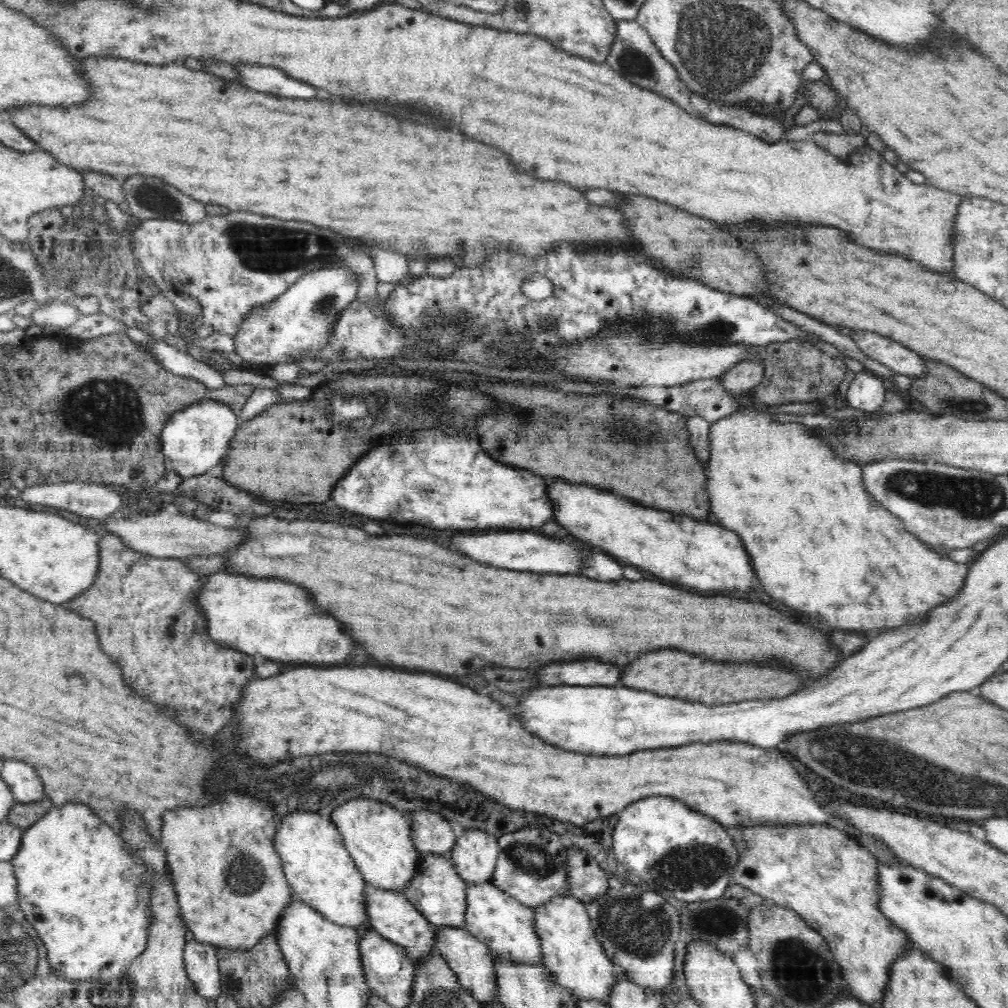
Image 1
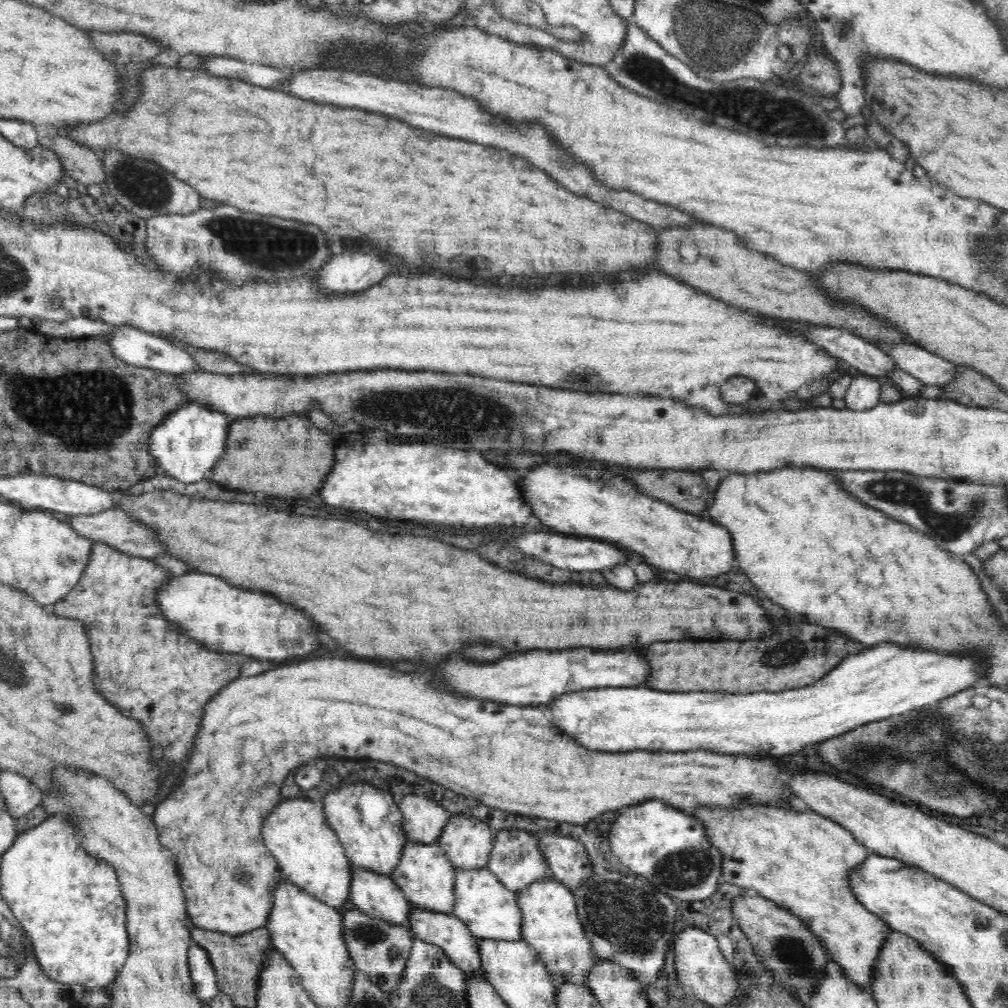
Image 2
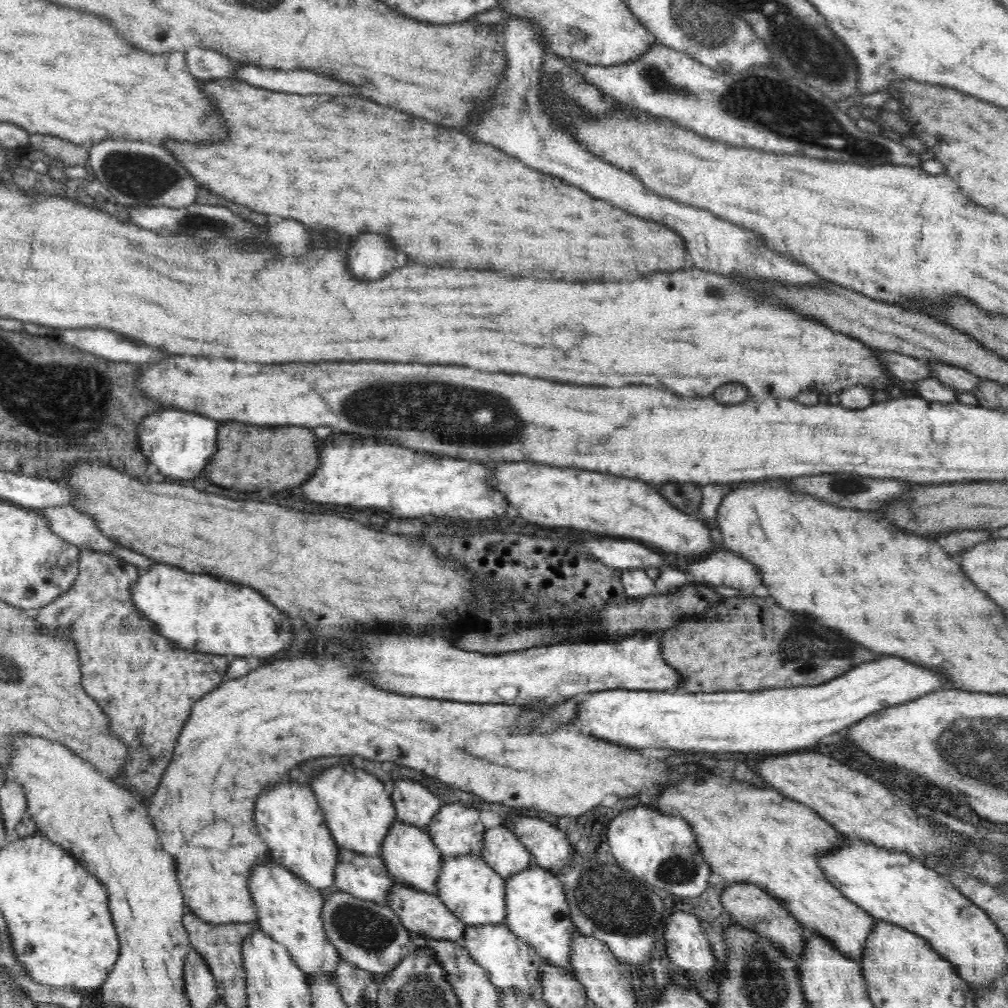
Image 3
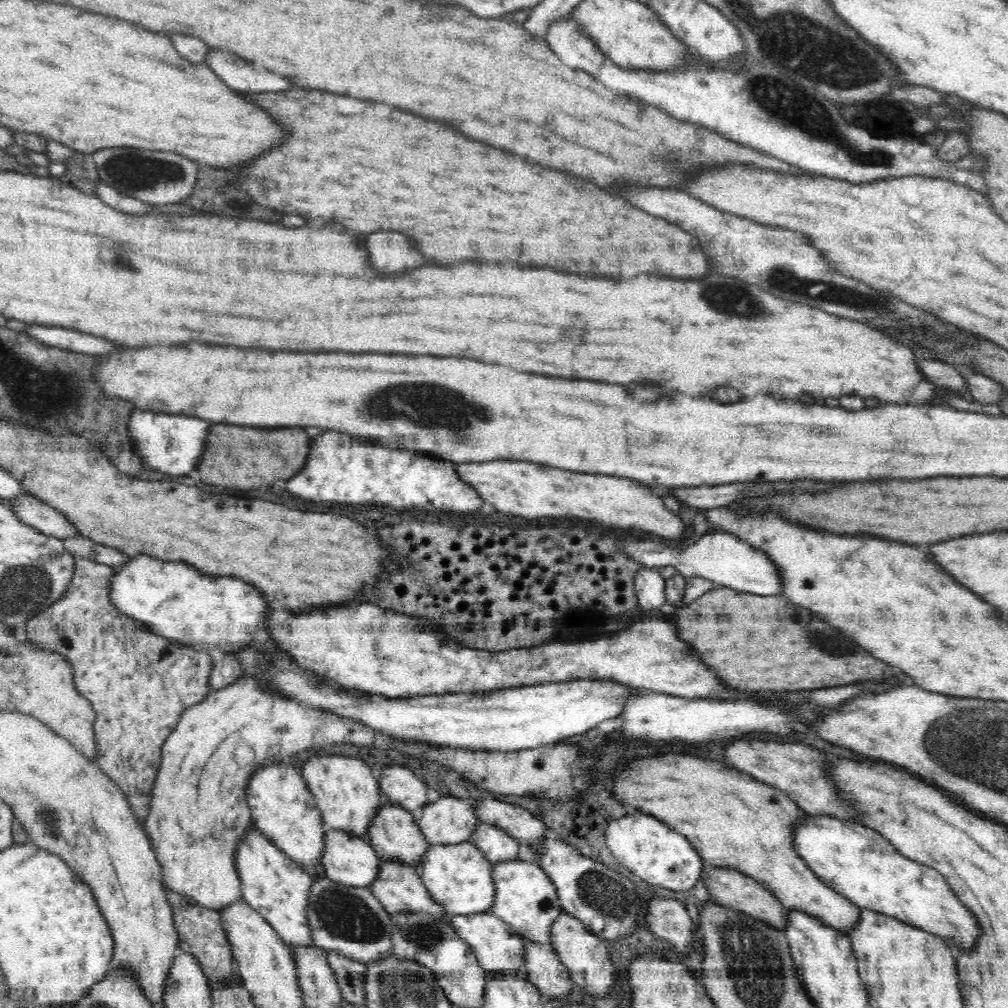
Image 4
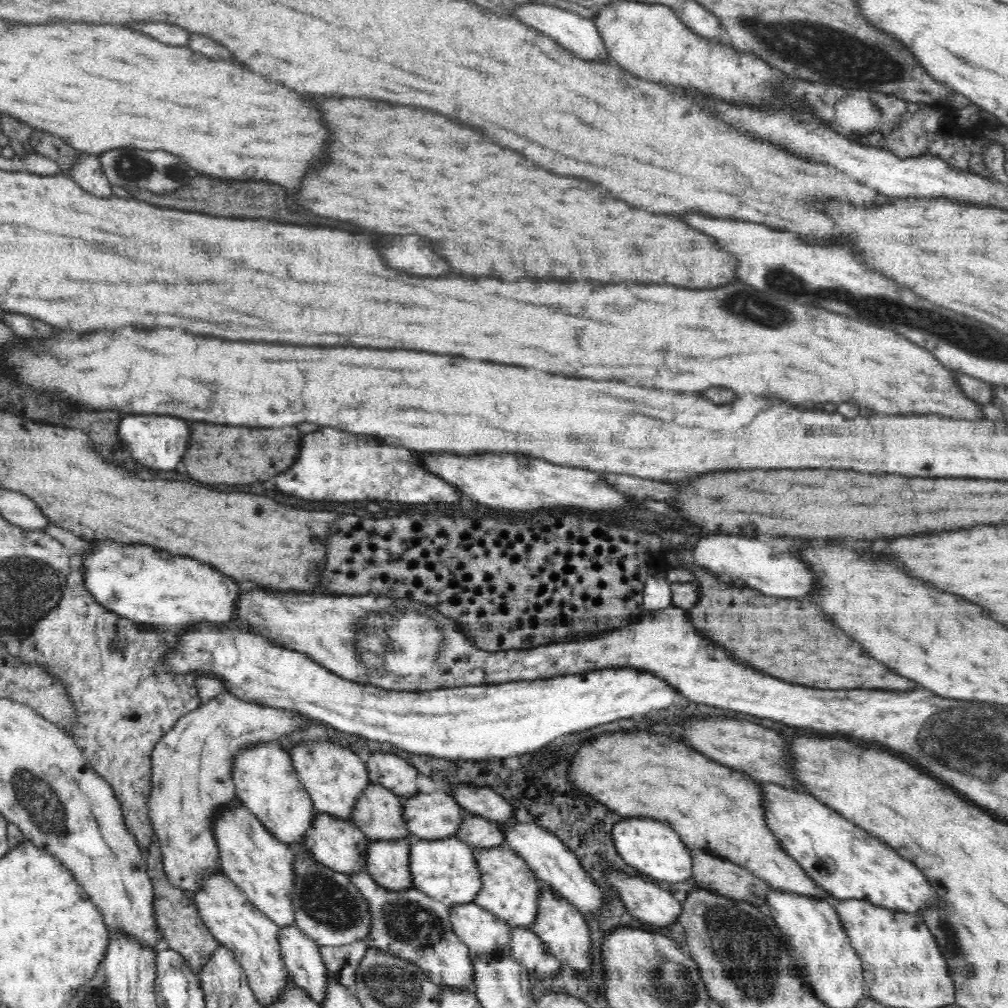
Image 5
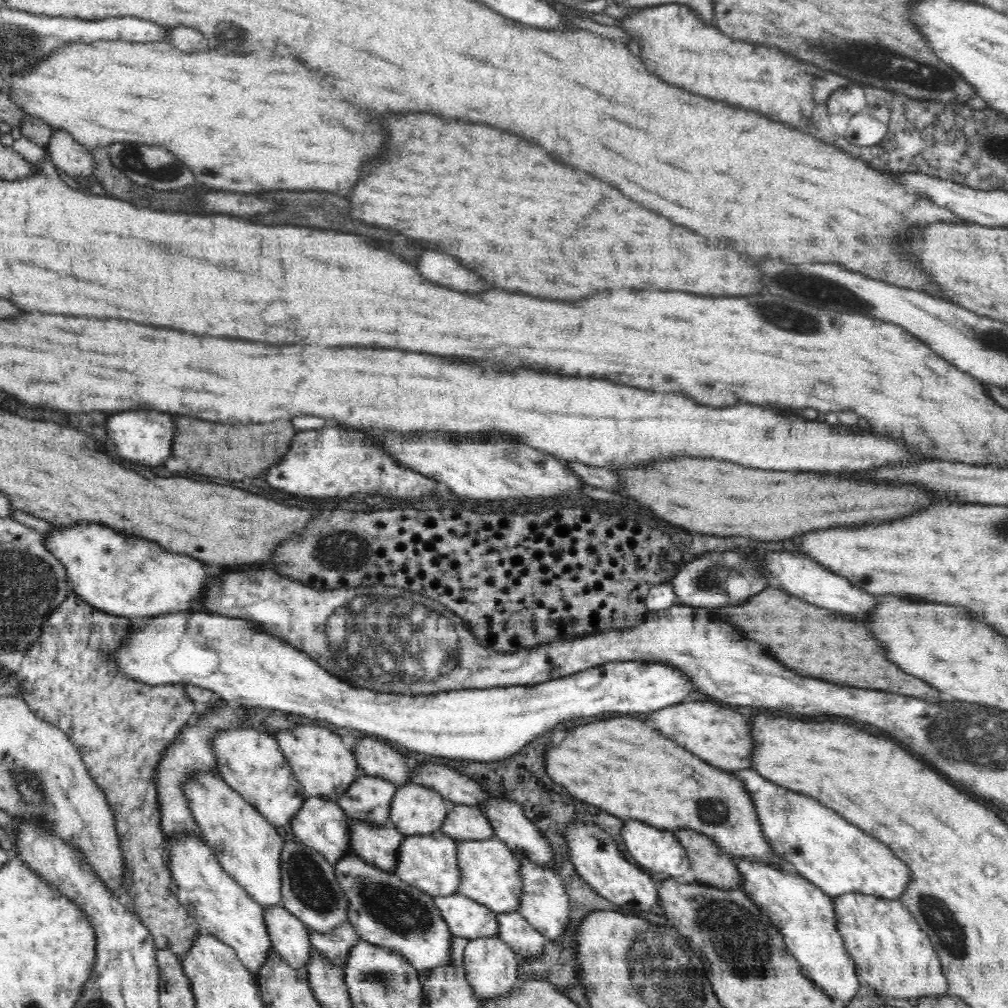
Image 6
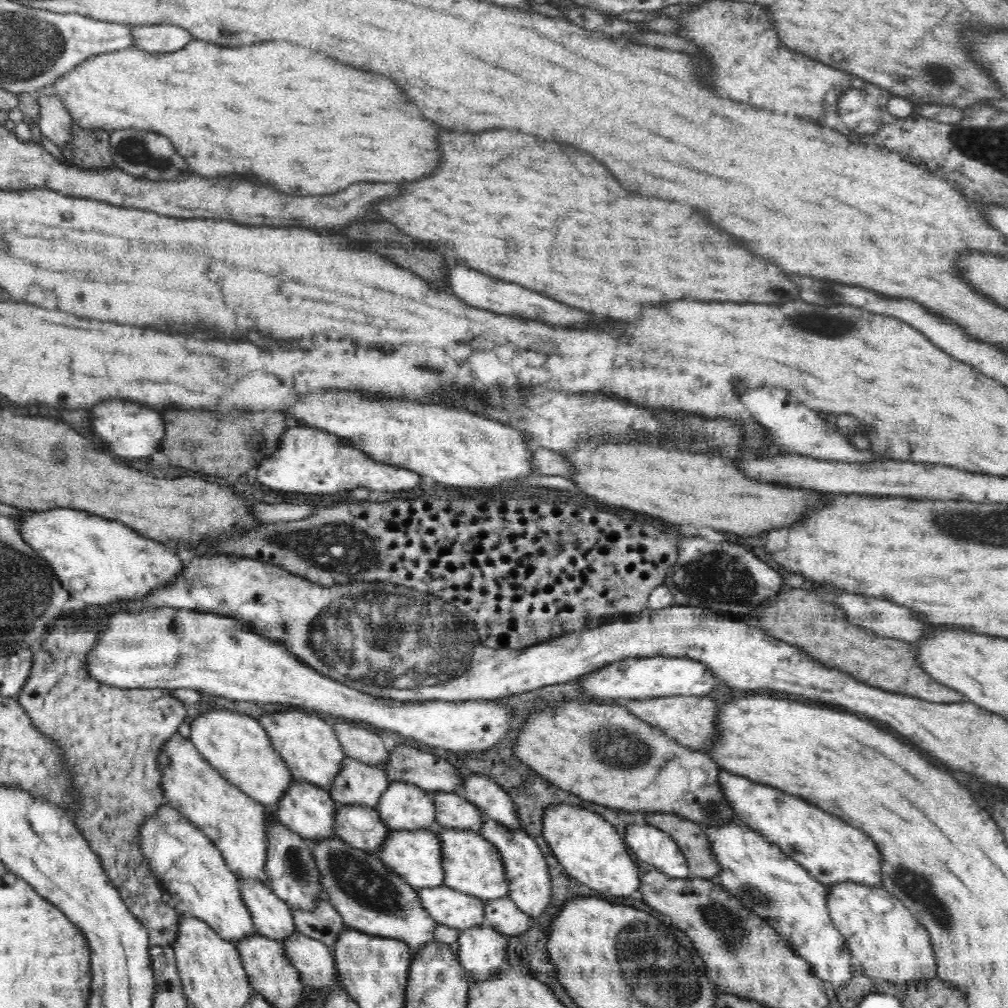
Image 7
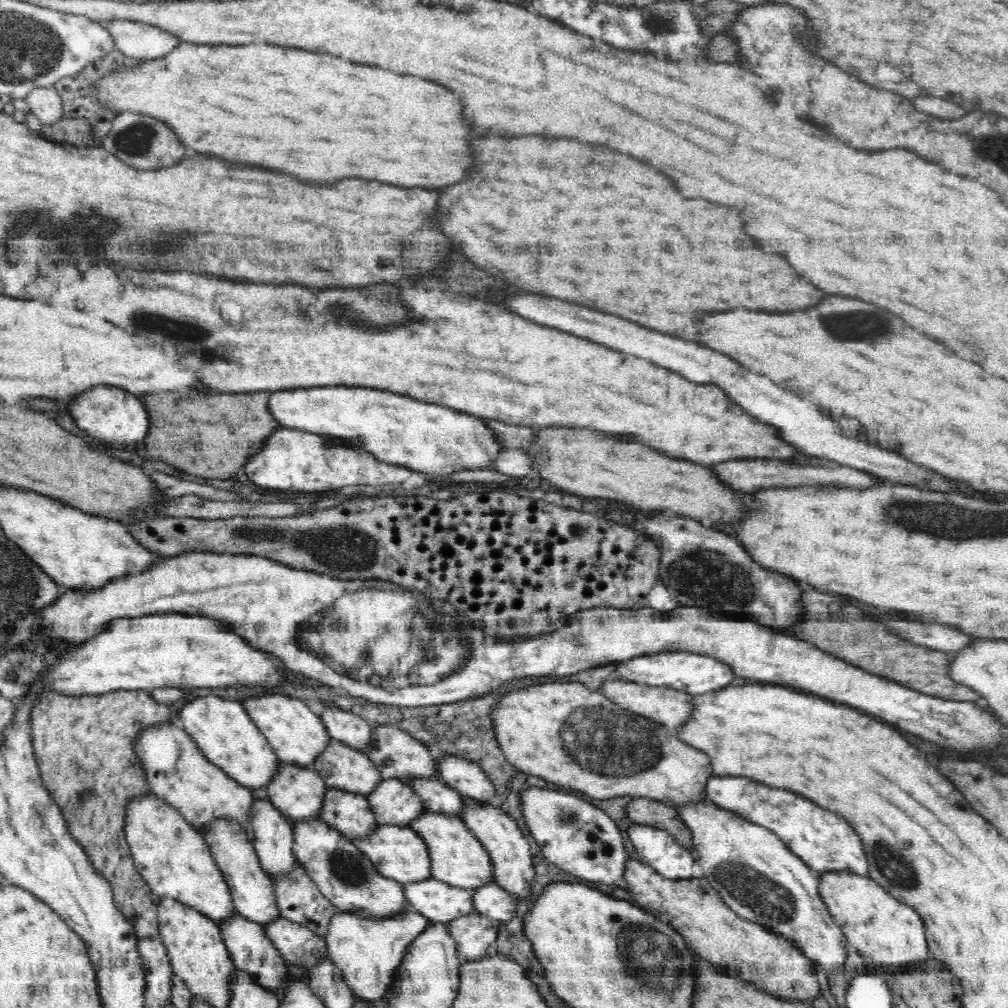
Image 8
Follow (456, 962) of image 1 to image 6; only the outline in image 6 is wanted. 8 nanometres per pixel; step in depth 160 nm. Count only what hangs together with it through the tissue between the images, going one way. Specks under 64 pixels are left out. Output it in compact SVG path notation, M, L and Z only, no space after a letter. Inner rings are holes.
M350 822L350 826L352 852L384 872L396 873L398 848L406 836L392 825L378 827L370 822Z

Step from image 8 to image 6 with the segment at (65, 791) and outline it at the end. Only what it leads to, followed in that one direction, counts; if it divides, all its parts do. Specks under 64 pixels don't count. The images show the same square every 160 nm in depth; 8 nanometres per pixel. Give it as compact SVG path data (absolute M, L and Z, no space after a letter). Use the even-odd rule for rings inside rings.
M70 590L68 598L62 601L43 622L40 636L24 652L20 668L15 674L16 680L22 687L22 698L34 714L63 730L70 741L80 748L90 777L103 791L114 813L119 837L118 844L126 863L126 870L122 876L126 881L123 892L128 894L134 912L150 931L156 948L170 950L182 961L182 958L188 954L188 950L192 948L192 944L196 942L200 930L196 919L180 905L173 888L164 846L166 840L162 839L160 802L154 780L158 774L160 757L182 732L182 729L195 720L195 704L186 694L184 684L148 686L144 682L126 677L126 674L118 669L114 661L114 650L122 646L124 636L128 632L130 632L128 617L121 618L108 614L82 601Z

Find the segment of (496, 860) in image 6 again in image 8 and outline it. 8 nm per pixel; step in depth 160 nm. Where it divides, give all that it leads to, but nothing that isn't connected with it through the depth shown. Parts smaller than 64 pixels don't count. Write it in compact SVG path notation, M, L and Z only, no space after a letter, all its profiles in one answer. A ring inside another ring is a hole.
M424 810L414 818L409 826L426 842L430 851L430 876L450 886L472 889L484 886L494 878L494 867L488 851L466 826L465 822L454 814L438 814Z

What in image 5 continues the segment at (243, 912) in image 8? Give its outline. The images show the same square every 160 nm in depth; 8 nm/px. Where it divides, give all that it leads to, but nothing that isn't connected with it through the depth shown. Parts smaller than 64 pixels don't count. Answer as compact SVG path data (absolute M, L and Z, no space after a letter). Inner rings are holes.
M296 924L280 927L278 943L293 983L322 1006L328 988L328 970L320 954L320 945Z

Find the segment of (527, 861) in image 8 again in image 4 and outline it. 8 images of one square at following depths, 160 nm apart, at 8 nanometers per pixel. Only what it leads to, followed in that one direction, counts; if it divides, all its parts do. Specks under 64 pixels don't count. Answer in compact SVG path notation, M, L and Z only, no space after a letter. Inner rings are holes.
M560 912L558 918L552 924L552 948L570 972L574 983L583 988L583 993L594 998L608 996L614 984L614 968L612 968L612 959L610 958L610 945L605 940L592 934L582 924L581 920L570 916L566 912Z

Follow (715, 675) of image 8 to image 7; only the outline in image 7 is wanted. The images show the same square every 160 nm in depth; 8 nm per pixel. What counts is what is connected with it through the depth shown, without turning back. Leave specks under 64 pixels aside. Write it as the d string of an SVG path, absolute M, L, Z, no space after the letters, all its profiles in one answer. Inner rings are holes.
M668 656L636 657L614 661L592 671L581 680L578 694L584 694L584 698L622 703L628 700L650 700L666 696L709 696L712 689L717 686L722 686L721 680L718 680L702 662Z

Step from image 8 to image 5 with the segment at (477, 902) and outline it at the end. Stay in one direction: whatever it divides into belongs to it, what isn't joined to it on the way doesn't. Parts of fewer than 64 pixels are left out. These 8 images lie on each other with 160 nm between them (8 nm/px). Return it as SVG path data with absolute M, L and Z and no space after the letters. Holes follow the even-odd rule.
M512 927L508 948L507 953L528 969L533 982L552 980L561 968L561 962L532 929Z

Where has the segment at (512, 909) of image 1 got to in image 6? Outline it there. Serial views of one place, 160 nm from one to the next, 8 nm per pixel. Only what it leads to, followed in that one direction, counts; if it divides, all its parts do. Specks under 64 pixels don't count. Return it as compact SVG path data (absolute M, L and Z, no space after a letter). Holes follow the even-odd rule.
M441 830L430 835L406 836L398 848L396 874L404 882L416 886L433 898L457 894L462 882L462 873L458 869L458 847L456 846L457 842Z

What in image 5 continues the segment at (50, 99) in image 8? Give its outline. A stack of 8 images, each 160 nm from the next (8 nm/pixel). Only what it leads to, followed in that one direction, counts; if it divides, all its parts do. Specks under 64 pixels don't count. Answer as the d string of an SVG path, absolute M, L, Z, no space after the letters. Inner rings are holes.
M78 151L78 158L70 170L70 178L94 196L112 198L117 194L117 189L109 183L108 177L104 174L97 155Z

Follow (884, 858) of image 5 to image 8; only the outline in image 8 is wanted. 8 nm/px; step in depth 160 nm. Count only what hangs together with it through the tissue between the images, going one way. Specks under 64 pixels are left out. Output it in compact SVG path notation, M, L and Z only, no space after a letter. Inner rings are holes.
M713 775L708 779L704 793L711 803L776 833L788 845L788 850L800 857L819 876L834 870L849 870L869 876L868 859L858 834L854 834L844 818L824 810L810 799L796 796L788 790L752 782L750 778L724 775Z

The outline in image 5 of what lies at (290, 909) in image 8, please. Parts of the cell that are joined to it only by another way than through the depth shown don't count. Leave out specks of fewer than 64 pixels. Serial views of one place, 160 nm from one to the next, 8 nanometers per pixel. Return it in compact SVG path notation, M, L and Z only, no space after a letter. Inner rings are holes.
M365 940L344 946L320 946L320 954L329 974L333 974L338 984L347 986L353 995L356 994L356 970L366 949Z

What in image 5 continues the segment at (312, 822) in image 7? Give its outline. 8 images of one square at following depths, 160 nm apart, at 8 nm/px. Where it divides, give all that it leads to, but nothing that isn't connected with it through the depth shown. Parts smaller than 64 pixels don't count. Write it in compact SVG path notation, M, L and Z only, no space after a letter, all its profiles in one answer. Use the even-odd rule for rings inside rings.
M317 812L304 844L316 861L334 872L350 875L366 869L368 839L358 829L358 826L353 824L352 820L344 820L343 818L336 818L332 814Z

